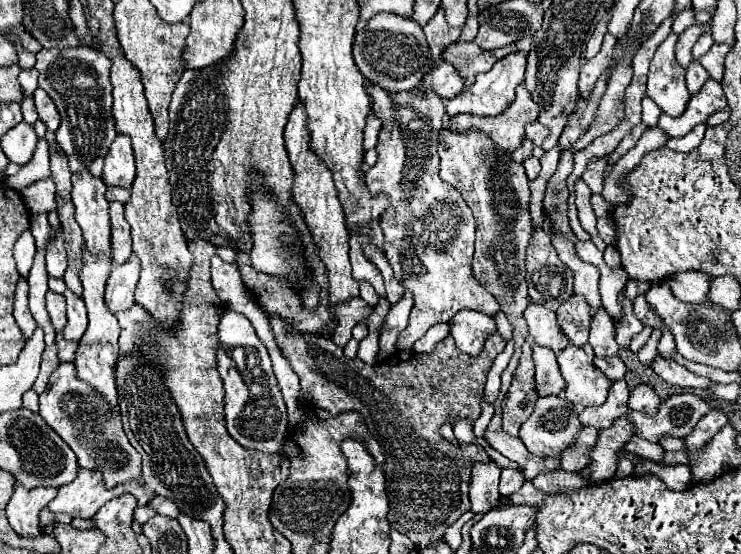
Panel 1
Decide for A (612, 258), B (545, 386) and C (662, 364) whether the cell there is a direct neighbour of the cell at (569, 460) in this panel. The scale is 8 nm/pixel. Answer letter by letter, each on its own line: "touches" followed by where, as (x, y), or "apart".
A: apart
B: apart
C: apart

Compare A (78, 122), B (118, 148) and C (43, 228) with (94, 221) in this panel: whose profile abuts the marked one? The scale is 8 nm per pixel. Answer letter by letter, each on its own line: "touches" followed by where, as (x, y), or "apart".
A: touches (87, 170)
B: touches (103, 181)
C: apart

